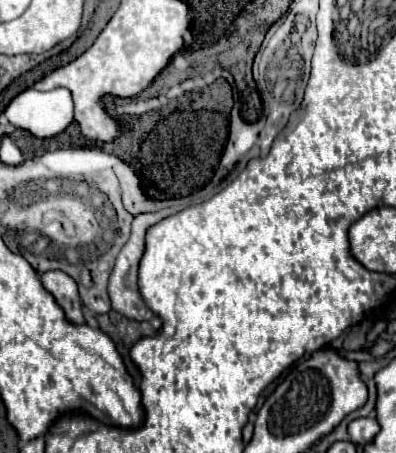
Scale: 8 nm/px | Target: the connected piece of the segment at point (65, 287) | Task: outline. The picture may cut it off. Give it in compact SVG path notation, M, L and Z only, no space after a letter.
M45 271L41 275L41 281L49 293L57 299L61 309L65 311L67 319L73 323L85 323L83 311L81 311L81 299L77 291L77 283L73 277L69 277L65 271Z

